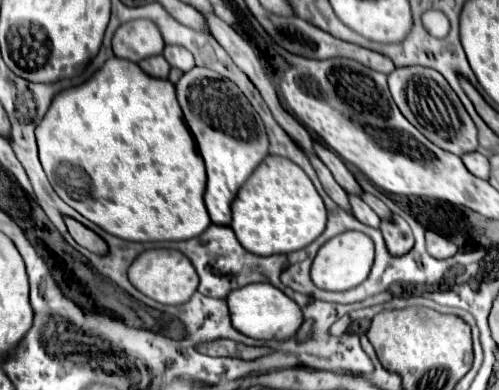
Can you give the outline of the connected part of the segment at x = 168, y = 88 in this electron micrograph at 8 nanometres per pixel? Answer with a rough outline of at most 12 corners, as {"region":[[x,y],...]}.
{"region":[[112,57],[36,127],[120,239],[216,224],[174,85]]}

